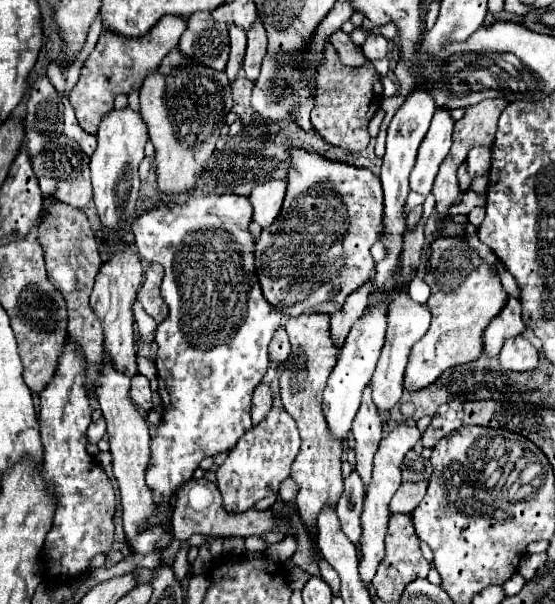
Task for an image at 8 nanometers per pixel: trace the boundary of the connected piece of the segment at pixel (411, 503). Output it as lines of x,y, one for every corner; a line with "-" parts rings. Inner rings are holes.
402,483
390,501
390,513
412,513
426,495
426,483

